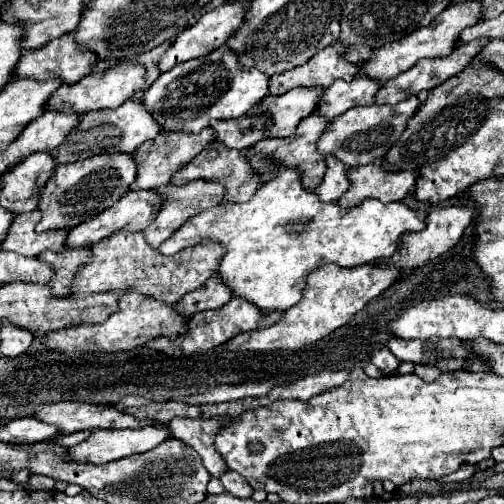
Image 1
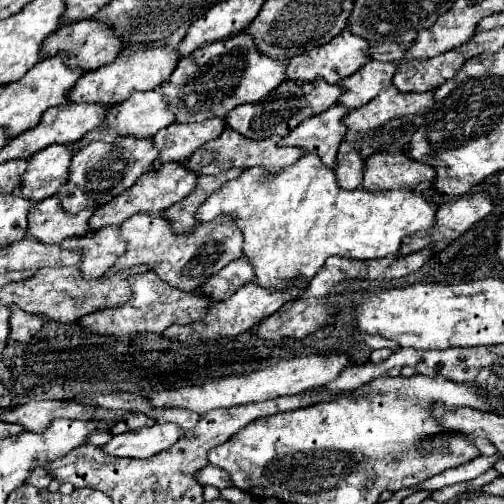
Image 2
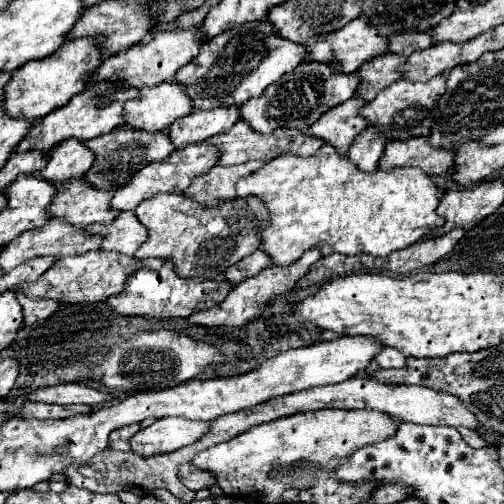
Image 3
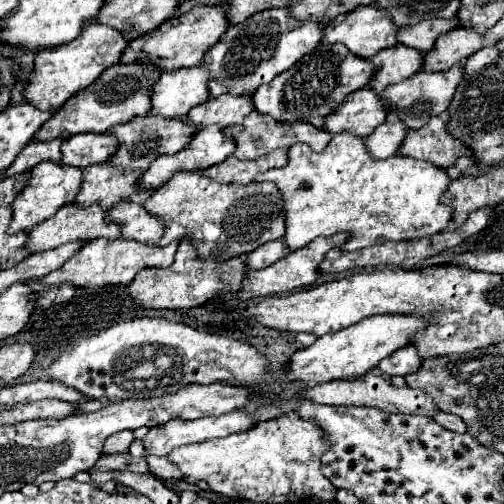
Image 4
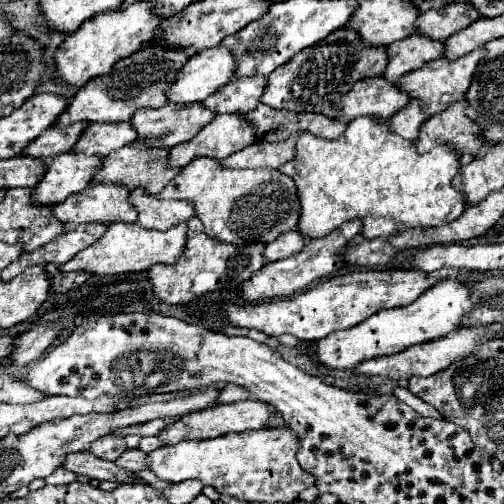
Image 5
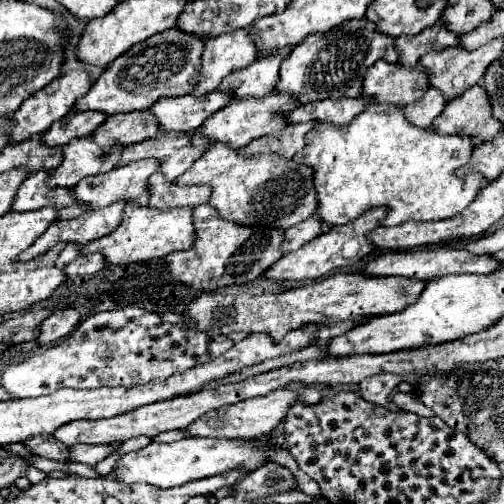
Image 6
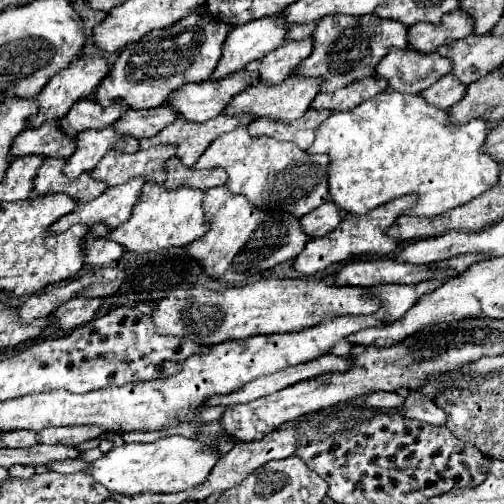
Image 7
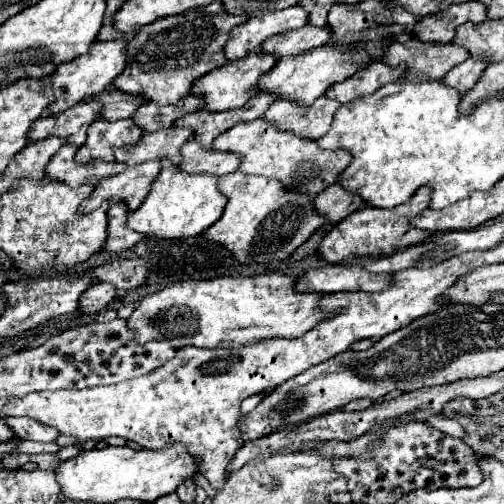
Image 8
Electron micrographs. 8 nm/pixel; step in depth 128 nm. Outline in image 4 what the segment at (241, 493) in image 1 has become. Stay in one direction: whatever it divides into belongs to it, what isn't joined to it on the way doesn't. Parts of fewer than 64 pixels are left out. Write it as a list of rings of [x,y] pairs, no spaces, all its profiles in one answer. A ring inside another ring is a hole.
[[[146,456],[146,462],[148,462],[148,468],[154,476],[160,476],[160,478],[172,478],[172,480],[180,480],[180,474],[176,472],[176,468],[172,468],[172,462],[162,456]]]

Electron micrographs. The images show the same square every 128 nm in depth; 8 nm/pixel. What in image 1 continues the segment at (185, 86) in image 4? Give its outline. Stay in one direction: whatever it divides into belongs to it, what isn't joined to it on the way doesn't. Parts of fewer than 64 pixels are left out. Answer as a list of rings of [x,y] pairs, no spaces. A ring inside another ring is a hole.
[[[128,100],[116,110],[94,110],[84,114],[80,124],[68,136],[68,140],[64,140],[64,144],[60,144],[60,148],[56,148],[52,156],[56,158],[58,164],[64,164],[64,162],[84,160],[88,156],[96,156],[100,154],[100,148],[102,152],[134,152],[140,144],[152,140],[158,134],[160,134],[160,126],[152,116],[152,112],[144,106],[144,102]]]

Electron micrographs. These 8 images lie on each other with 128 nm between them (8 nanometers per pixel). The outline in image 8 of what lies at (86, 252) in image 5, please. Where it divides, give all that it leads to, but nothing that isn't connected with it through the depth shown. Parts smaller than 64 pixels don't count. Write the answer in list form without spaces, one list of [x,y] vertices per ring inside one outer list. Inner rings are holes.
[[[162,160],[162,170],[152,182],[150,194],[140,208],[128,216],[128,228],[146,234],[148,238],[188,238],[204,232],[220,220],[228,198],[218,190],[218,176],[200,172],[184,172],[172,160]]]

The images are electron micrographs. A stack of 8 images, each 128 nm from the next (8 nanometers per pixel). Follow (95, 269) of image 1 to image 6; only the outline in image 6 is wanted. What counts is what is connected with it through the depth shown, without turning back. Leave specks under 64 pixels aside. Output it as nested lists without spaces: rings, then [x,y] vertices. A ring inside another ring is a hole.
[[[214,142],[186,172],[176,178],[178,184],[212,184],[210,204],[218,208],[224,218],[232,218],[238,224],[260,224],[274,228],[290,228],[310,218],[318,208],[318,196],[314,190],[312,166],[298,164],[282,154],[242,156],[228,144]]]

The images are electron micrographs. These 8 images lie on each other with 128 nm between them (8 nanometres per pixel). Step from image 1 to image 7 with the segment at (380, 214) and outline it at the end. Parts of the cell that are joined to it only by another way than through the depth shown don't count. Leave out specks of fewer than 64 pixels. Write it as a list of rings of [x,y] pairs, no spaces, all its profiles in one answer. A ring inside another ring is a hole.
[[[384,90],[374,98],[364,100],[354,110],[334,112],[316,132],[314,144],[308,154],[328,154],[330,170],[328,184],[330,196],[346,212],[366,214],[376,206],[382,206],[398,196],[416,192],[418,204],[404,214],[412,216],[436,216],[470,202],[498,184],[502,164],[482,150],[492,124],[486,118],[474,118],[466,124],[454,124],[448,110],[428,104],[422,94],[404,94],[396,90]]]

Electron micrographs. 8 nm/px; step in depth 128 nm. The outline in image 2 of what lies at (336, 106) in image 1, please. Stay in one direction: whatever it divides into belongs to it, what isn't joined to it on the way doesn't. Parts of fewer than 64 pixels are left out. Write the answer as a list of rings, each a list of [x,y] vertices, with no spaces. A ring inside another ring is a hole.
[[[370,60],[366,66],[362,66],[358,72],[354,72],[342,82],[346,94],[338,102],[346,104],[350,110],[360,108],[368,104],[372,98],[376,98],[382,90],[388,90],[392,86],[394,74],[396,74],[396,64]]]

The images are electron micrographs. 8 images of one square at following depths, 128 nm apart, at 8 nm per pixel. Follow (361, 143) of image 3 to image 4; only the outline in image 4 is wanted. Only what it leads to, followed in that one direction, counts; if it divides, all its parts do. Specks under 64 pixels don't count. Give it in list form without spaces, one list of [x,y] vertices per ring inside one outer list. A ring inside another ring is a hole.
[[[390,112],[386,116],[386,122],[380,124],[368,138],[368,152],[372,152],[372,156],[376,158],[388,158],[392,154],[396,154],[396,150],[402,146],[404,136],[408,134],[406,124],[400,120],[398,112]]]

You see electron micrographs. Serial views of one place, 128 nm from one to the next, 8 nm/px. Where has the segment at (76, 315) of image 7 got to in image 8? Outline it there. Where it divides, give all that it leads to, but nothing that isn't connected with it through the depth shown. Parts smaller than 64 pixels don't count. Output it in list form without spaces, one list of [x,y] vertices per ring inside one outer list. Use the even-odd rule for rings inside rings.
[[[96,282],[92,284],[84,296],[80,298],[80,308],[84,314],[96,314],[104,310],[116,296],[116,286],[108,282]]]

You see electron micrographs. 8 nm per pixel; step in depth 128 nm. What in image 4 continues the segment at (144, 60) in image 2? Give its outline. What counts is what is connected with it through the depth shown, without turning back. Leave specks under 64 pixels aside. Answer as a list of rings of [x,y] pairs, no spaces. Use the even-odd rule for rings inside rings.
[[[226,2],[214,4],[214,6],[194,6],[190,12],[170,18],[164,24],[160,24],[156,30],[152,30],[150,34],[138,36],[136,40],[132,40],[128,44],[128,48],[124,50],[120,62],[136,62],[136,60],[156,60],[160,62],[160,68],[164,68],[166,72],[176,70],[176,68],[190,68],[202,62],[204,52],[208,48],[212,48],[222,36],[224,32],[232,26],[230,18],[228,18],[228,10],[230,6]]]

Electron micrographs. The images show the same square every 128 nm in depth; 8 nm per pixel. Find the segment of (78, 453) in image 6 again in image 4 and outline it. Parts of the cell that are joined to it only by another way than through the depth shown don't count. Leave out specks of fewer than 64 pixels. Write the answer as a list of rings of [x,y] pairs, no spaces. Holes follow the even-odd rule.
[[[116,432],[116,436],[110,436],[106,440],[102,454],[126,454],[132,440],[134,440],[132,432]]]

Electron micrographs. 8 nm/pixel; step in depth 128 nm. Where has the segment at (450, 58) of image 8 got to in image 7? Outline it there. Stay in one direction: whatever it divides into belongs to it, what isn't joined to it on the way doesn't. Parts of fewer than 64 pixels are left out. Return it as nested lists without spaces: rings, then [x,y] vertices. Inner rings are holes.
[[[392,48],[376,66],[376,76],[388,78],[390,88],[398,92],[420,94],[440,76],[452,72],[452,60],[438,52],[418,52],[414,48]]]

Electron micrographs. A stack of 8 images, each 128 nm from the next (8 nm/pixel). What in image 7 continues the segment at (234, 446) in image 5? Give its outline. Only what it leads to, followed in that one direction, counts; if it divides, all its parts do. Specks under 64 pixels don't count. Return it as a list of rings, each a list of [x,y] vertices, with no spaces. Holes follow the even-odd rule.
[[[168,436],[160,438],[152,444],[122,444],[114,446],[110,452],[90,462],[84,474],[92,476],[94,482],[102,484],[110,492],[118,492],[124,496],[136,494],[174,494],[190,490],[202,484],[208,478],[208,472],[218,462],[218,456],[212,456],[208,448],[196,444],[192,438],[184,436]]]

